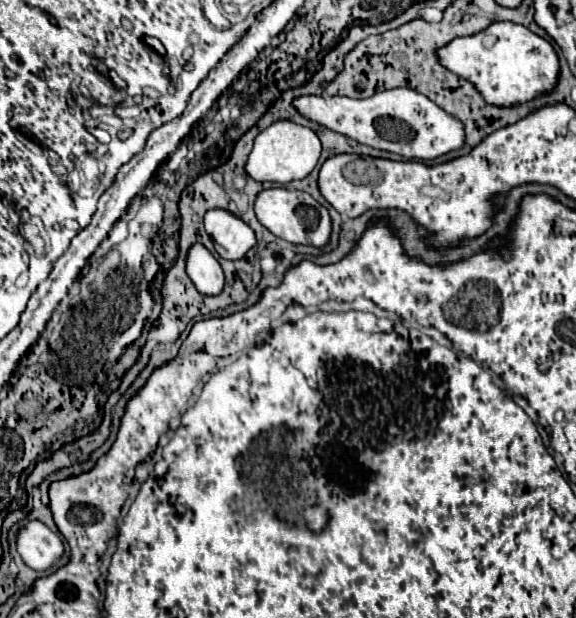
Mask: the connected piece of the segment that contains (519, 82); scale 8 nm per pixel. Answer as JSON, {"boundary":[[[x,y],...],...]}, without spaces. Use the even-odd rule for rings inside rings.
{"boundary":[[[495,22],[475,36],[455,38],[437,50],[437,56],[445,68],[471,82],[483,100],[497,108],[525,104],[553,92],[559,84],[559,58],[553,46],[529,28],[513,22]]]}

